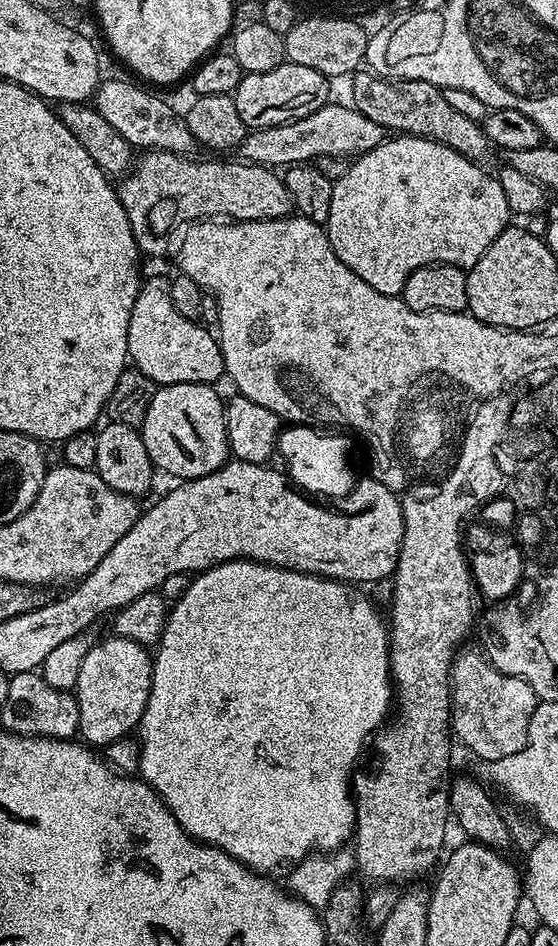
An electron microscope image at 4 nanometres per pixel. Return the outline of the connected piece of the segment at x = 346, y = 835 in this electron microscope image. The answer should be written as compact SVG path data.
M227 560L225 564L216 564L205 572L193 575L189 580L192 581L189 582L188 589L177 598L176 605L173 603L169 607L168 615L164 621L164 632L160 635L159 644L155 645L154 648L150 698L146 702L146 710L138 725L138 739L140 741L139 775L145 784L150 785L160 795L160 801L168 807L170 814L174 814L174 818L182 826L182 830L186 830L188 836L194 837L202 844L208 844L212 848L220 848L222 851L230 853L235 860L242 862L252 871L260 873L261 876L280 878L291 872L297 864L301 864L305 858L313 855L313 853L327 854L343 849L347 845L344 843L347 840L349 843L353 839L358 808L353 797L352 800L348 797L348 787L352 784L352 771L356 768L356 759L359 758L360 751L363 750L364 743L368 740L368 735L370 735L370 740L373 733L389 719L390 709L394 704L392 663L388 660L390 628L385 617L383 620L379 610L360 593L363 591L359 587L349 586L342 580L329 580L326 576L315 576L309 572L296 572L293 568L279 568L273 564L262 564L259 560Z

